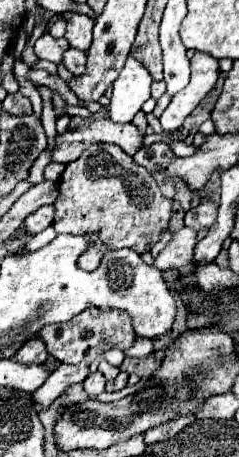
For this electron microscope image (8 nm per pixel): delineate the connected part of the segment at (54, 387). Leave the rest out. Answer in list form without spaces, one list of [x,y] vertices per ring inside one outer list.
[[[59,364],[49,376],[47,380],[33,392],[33,400],[35,404],[45,410],[49,408],[69,386],[83,382],[89,374],[89,368],[79,364],[79,366],[69,366],[69,364]]]

